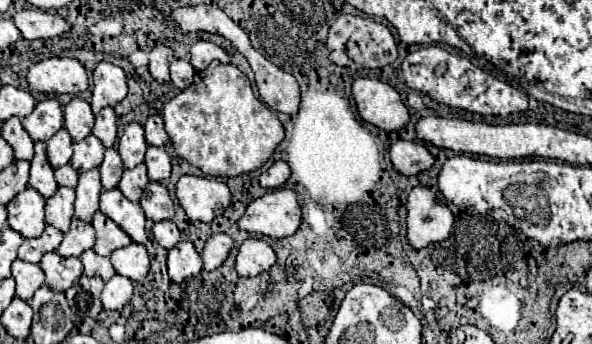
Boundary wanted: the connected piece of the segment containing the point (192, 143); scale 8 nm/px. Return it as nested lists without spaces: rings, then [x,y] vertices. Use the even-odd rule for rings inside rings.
[[[212,62],[206,70],[196,72],[190,88],[174,96],[162,112],[166,132],[174,144],[180,158],[188,160],[192,166],[200,168],[206,176],[240,176],[258,170],[274,152],[274,148],[284,140],[284,128],[276,114],[254,96],[250,80],[232,64]]]

